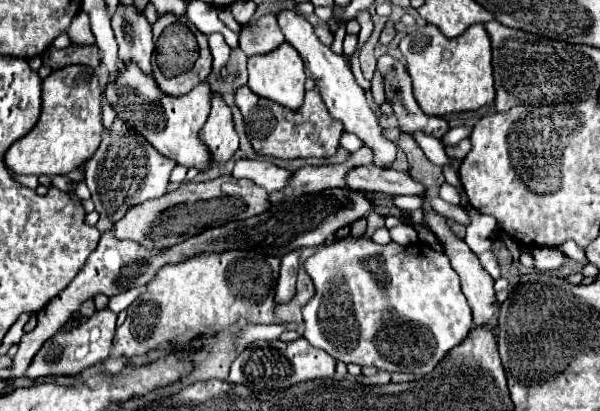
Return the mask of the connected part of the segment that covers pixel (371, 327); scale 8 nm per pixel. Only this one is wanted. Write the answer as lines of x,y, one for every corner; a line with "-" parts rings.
348,235
344,239
336,239
332,237
330,241
326,241
318,253
314,253
312,257
308,257
304,261
304,269
306,273
312,277
316,293
314,297
302,307
302,315
304,315
304,337
318,349
330,353
336,361
344,361
344,363
356,363
356,365
374,365
380,371
404,371
404,373
416,373
416,375
426,375
430,373
438,361
442,361
442,357
454,347
458,345
458,341
462,341
462,337
468,335
468,331
472,329
472,309
460,289
460,277
458,273
454,273
454,269
450,267
450,261
446,261
446,255
442,251
434,251
424,243
414,243
414,245
398,245
394,241
390,241
388,245
378,245
374,243
370,237
362,235
362,237
354,237

